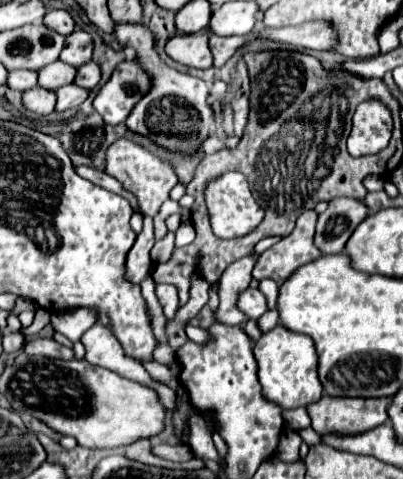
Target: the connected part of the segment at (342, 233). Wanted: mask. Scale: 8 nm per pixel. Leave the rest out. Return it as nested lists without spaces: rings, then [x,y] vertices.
[[[339,196],[329,200],[329,206],[317,218],[315,246],[323,254],[339,254],[353,230],[367,218],[369,208],[355,198]]]

